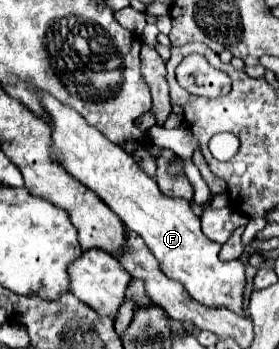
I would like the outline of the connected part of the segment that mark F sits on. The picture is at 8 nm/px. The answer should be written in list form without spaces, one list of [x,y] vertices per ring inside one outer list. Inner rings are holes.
[[[45,94],[41,102],[51,116],[53,152],[57,152],[63,166],[79,182],[97,192],[97,196],[121,218],[121,222],[145,240],[147,248],[161,262],[163,272],[183,282],[197,302],[227,308],[237,316],[247,316],[243,308],[243,292],[247,284],[245,264],[241,260],[219,260],[221,244],[209,240],[201,232],[199,216],[193,214],[189,202],[163,196],[155,178],[147,176],[121,146],[107,140],[97,128],[89,126],[73,108],[57,102],[49,94]]]

